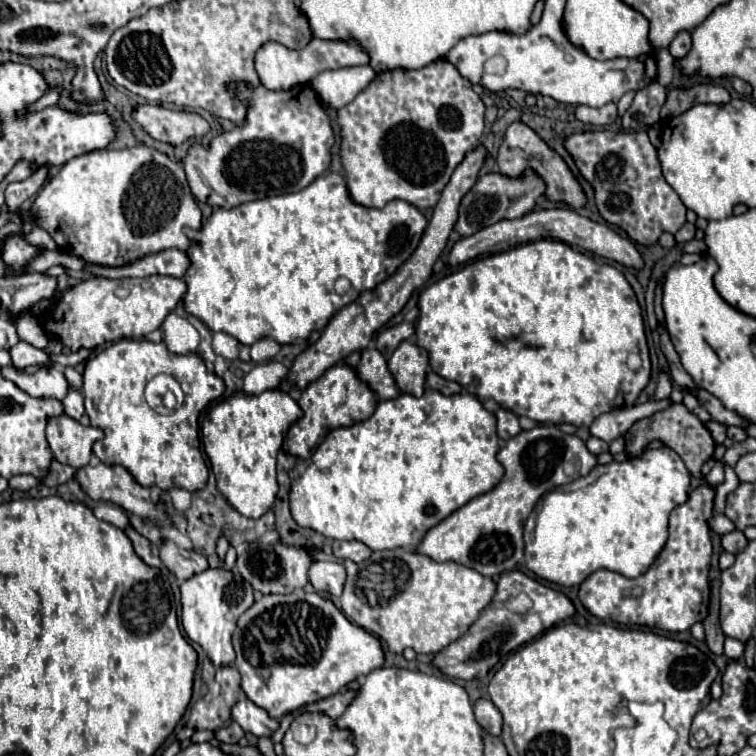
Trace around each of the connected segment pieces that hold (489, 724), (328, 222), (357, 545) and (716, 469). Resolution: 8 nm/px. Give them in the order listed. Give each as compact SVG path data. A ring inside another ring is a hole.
M480 698L474 702L474 714L476 714L476 722L490 734L500 736L500 728L502 728L502 714L500 710L486 698Z
M326 172L322 174L320 178L316 178L310 186L306 186L304 190L300 192L294 192L294 194L280 194L280 196L268 196L268 198L262 198L262 200L254 200L254 202L246 202L242 206L236 206L236 208L216 208L210 218L202 224L200 230L190 230L188 232L188 238L192 240L192 248L186 250L188 258L190 258L190 266L184 274L184 282L188 284L188 292L184 294L184 310L196 318L200 318L212 332L226 332L230 336L234 336L238 342L242 344L252 344L260 338L274 338L278 344L290 344L294 342L296 338L308 338L308 334L312 330L322 330L330 316L344 308L346 304L354 302L358 298L360 292L364 290L372 290L376 284L380 284L382 280L386 280L388 276L392 276L396 272L396 268L408 260L408 256L416 250L420 238L422 238L422 232L426 228L426 218L424 214L404 202L404 200L392 200L388 202L384 208L366 208L366 206L360 206L356 204L352 198L350 198L350 192L348 192L348 186L346 186L346 178L342 174L336 174L336 172ZM340 276L346 276L352 284L352 290L344 296L338 296L336 290L334 290L334 282L336 278Z
M332 540L332 550L336 558L348 558L356 564L368 560L368 556L372 554L372 550L358 540Z
M718 460L714 466L712 466L712 470L708 472L706 480L708 480L712 486L718 486L718 484L724 480L724 464L722 464L720 460Z

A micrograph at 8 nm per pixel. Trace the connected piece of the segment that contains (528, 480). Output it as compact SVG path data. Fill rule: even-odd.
M554 426L522 430L522 434L508 440L498 452L498 460L506 474L490 492L472 498L460 510L450 514L438 526L434 526L418 552L430 556L436 562L458 562L478 570L484 576L498 576L512 570L524 556L524 520L540 500L544 492L554 486L568 484L586 476L596 466L596 456L588 452L584 440L574 434L564 434Z

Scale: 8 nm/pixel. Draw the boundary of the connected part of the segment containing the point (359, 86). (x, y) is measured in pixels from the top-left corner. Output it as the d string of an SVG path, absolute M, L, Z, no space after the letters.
M352 66L338 70L324 70L318 74L310 86L318 92L320 100L328 108L342 108L352 102L358 92L362 92L372 80L376 72L370 66Z

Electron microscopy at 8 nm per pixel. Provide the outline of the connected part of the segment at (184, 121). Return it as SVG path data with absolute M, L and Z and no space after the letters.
M150 104L134 108L132 120L154 140L168 142L172 146L178 146L194 136L204 136L208 132L208 122L200 114L184 110L168 110Z

